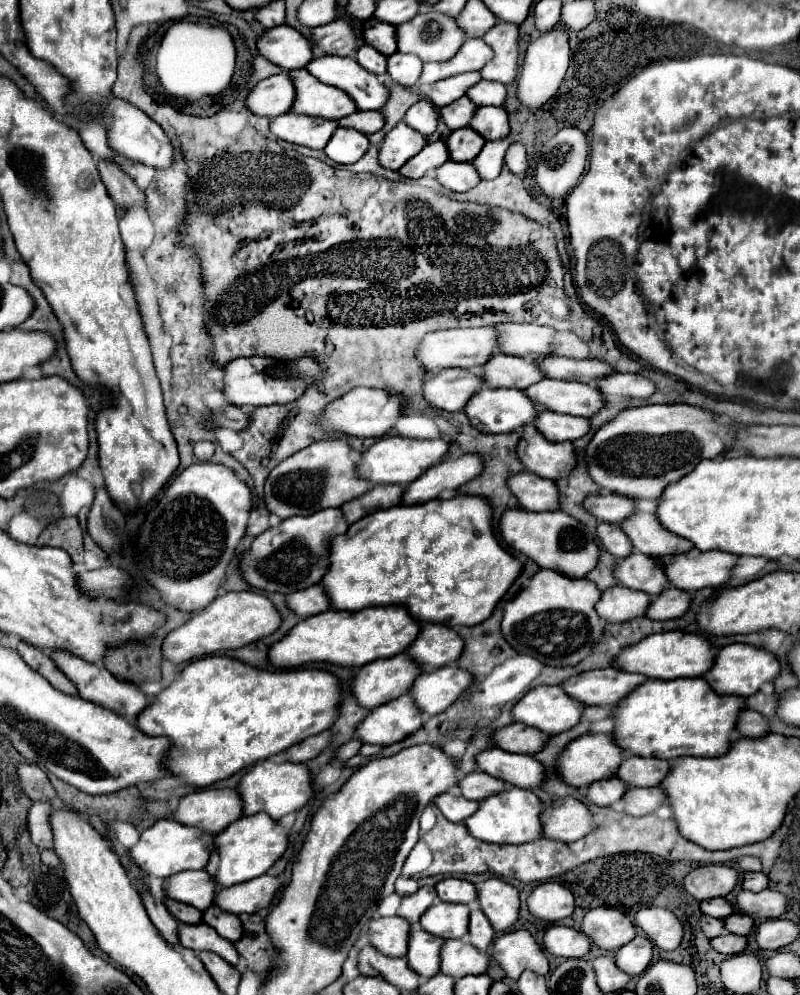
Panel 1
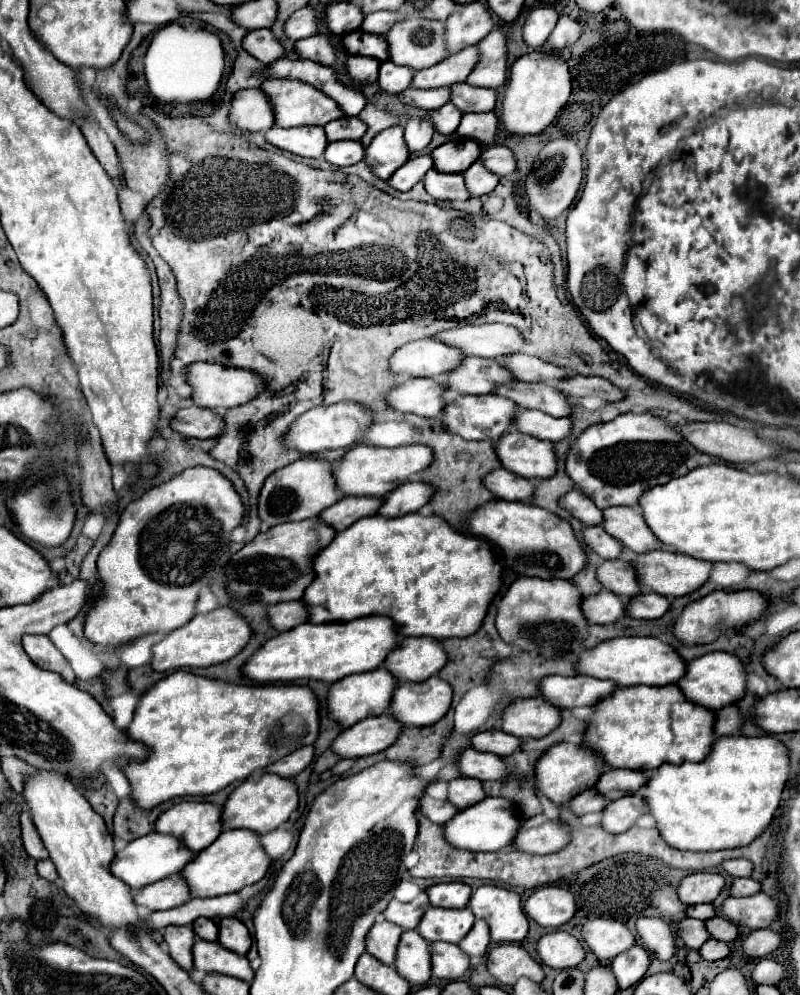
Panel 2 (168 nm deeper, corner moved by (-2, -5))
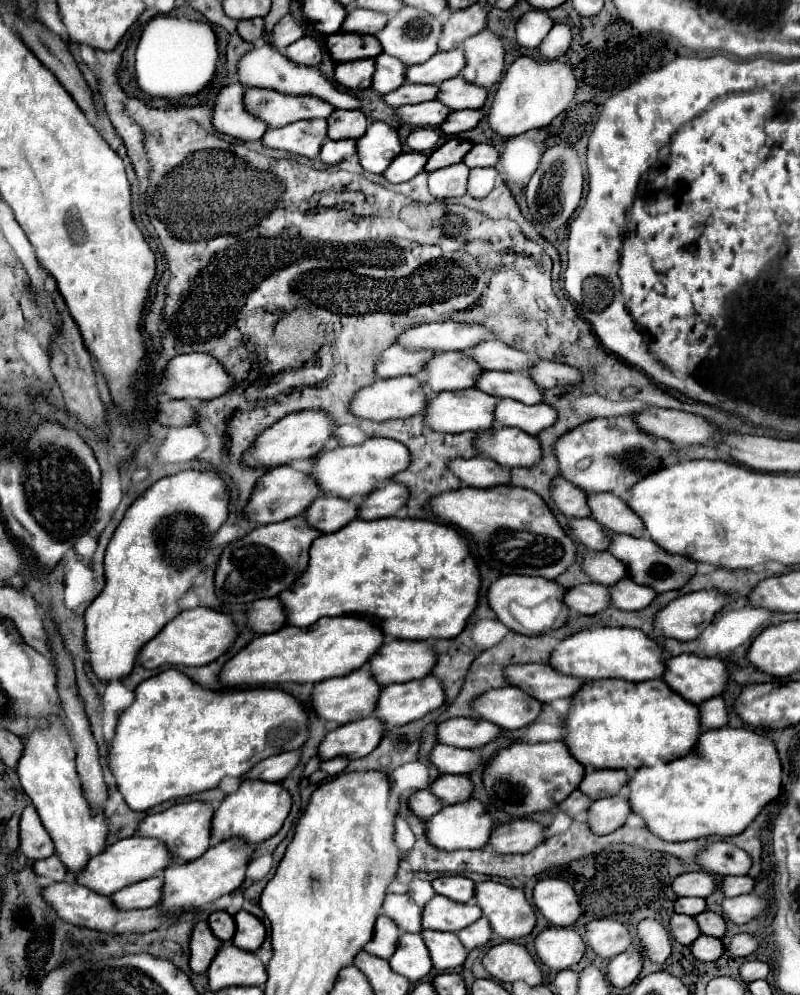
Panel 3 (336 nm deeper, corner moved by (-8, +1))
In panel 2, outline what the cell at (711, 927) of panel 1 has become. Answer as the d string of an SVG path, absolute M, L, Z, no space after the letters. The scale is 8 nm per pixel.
M684 918L678 924L678 936L684 940L688 948L694 948L694 950L698 950L710 938L710 934L706 932L706 922L694 920L694 918Z

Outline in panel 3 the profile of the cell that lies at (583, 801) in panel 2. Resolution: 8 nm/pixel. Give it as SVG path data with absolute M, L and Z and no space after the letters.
M574 790L566 800L562 800L560 804L558 804L558 810L562 810L562 812L566 812L568 816L576 816L576 814L580 814L580 812L584 812L588 806L590 806L590 798L584 798L584 794L580 794L580 790Z

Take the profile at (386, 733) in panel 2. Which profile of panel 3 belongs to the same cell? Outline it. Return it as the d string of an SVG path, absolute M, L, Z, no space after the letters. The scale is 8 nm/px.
M374 716L338 726L336 730L330 730L320 742L318 758L332 760L336 756L344 756L348 760L356 760L376 748L380 734L384 734L384 726L380 726Z

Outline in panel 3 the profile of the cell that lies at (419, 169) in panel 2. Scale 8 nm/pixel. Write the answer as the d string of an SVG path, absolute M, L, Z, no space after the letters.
M402 152L398 154L392 164L384 170L384 178L388 182L408 182L412 180L418 172L424 170L428 156L420 152Z

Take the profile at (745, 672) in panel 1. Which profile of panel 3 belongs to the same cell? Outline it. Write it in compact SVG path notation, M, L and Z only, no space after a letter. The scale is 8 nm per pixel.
M680 654L666 660L662 680L670 686L672 692L680 694L684 700L700 704L708 698L722 694L722 690L726 688L728 670L720 658L700 658L696 654Z

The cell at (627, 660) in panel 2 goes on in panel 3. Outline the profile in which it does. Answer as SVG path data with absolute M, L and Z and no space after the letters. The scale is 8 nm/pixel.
M588 628L564 638L550 654L548 664L566 676L582 680L620 678L628 682L642 682L660 678L664 674L664 650L658 642L634 628Z

